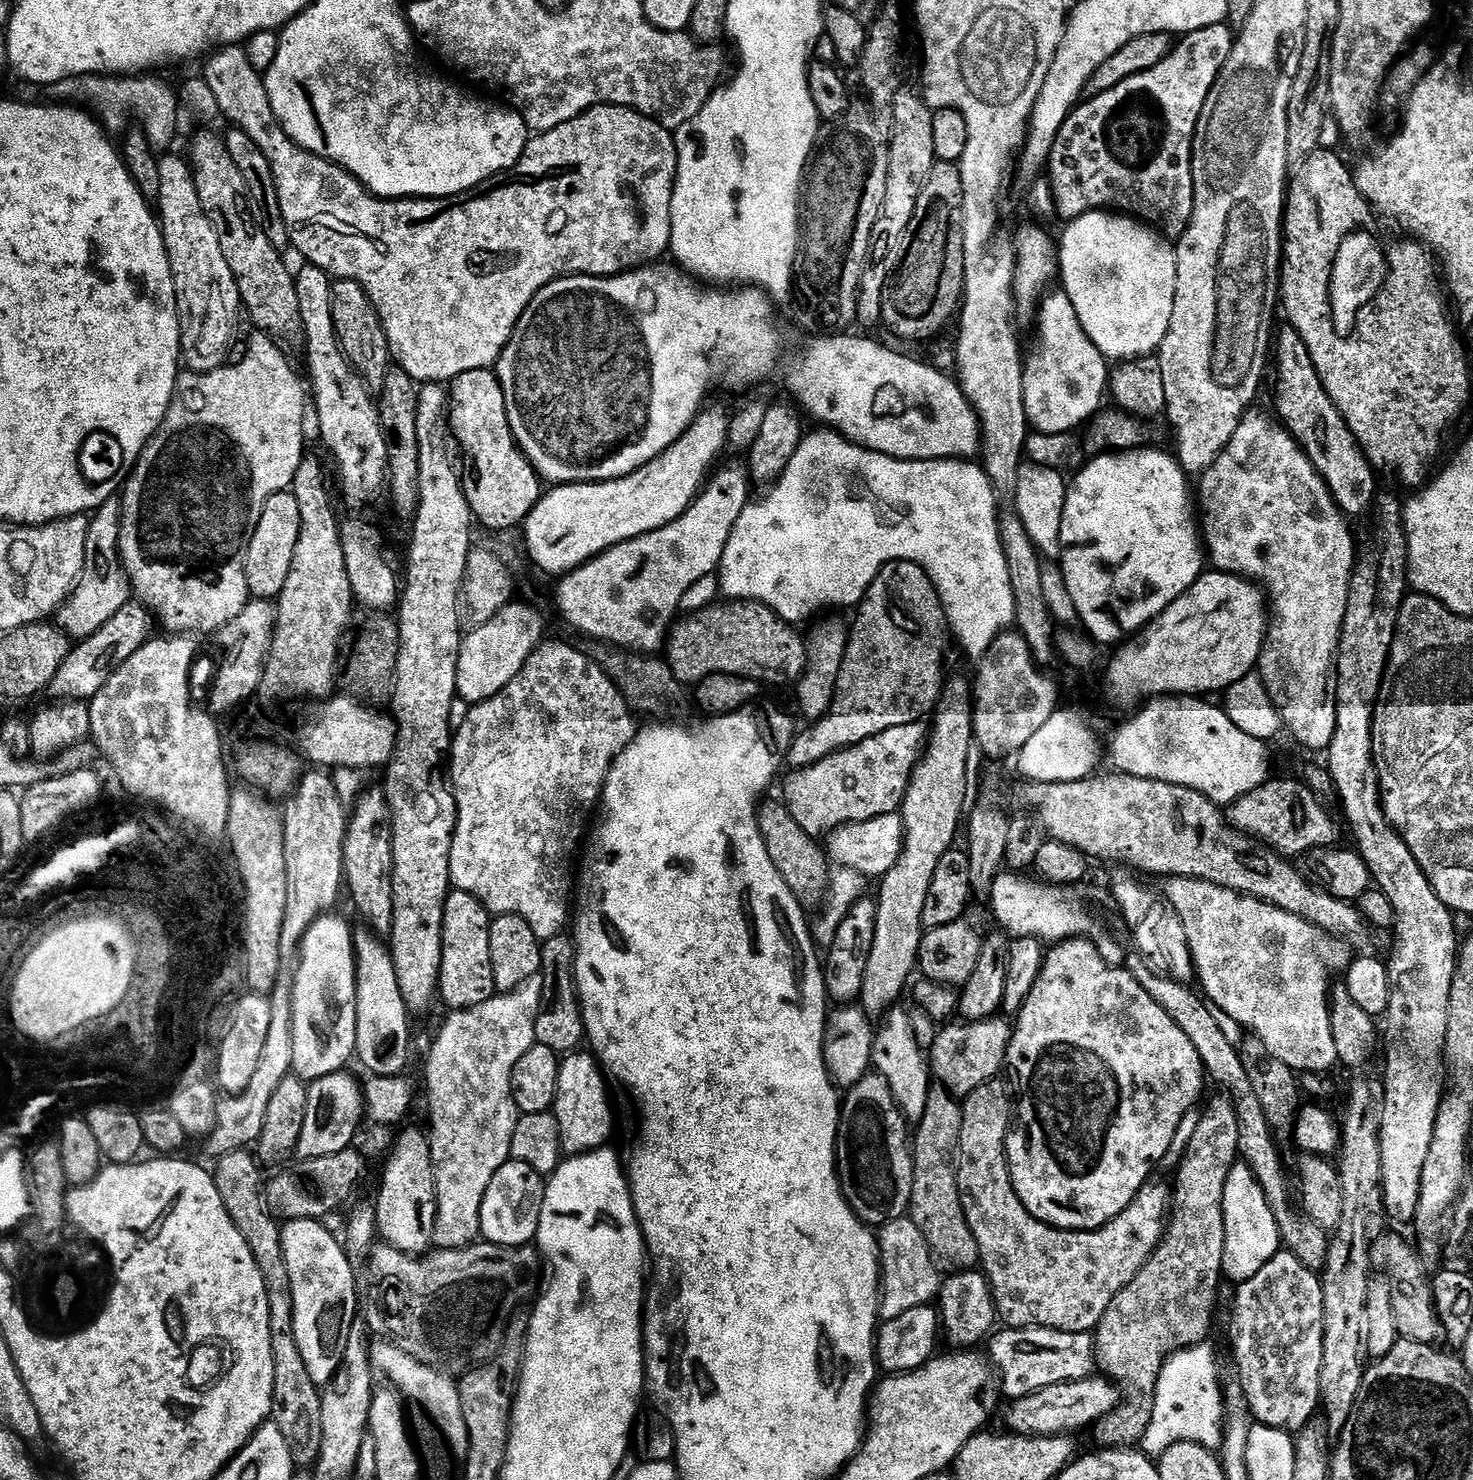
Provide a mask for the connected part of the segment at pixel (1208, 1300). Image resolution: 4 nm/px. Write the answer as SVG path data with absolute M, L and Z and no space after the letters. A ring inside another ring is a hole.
M1216 1094L1208 1106L1203 1109L1201 1114L1201 1122L1195 1128L1193 1138L1190 1139L1188 1149L1184 1154L1180 1166L1176 1168L1174 1177L1176 1177L1176 1189L1173 1187L1170 1192L1170 1215L1166 1220L1166 1227L1162 1235L1160 1243L1156 1249L1152 1251L1152 1256L1144 1263L1142 1268L1138 1270L1138 1274L1132 1281L1123 1288L1114 1298L1114 1302L1110 1302L1110 1306L1094 1329L1094 1364L1097 1369L1100 1368L1105 1377L1116 1385L1119 1395L1122 1399L1117 1403L1116 1408L1112 1412L1108 1412L1105 1416L1101 1416L1094 1425L1096 1431L1096 1440L1101 1449L1104 1450L1128 1450L1133 1446L1139 1445L1140 1440L1146 1434L1146 1426L1150 1426L1150 1418L1154 1410L1154 1398L1156 1397L1156 1387L1158 1386L1158 1374L1162 1370L1162 1366L1168 1360L1173 1352L1181 1352L1184 1348L1193 1348L1195 1344L1205 1343L1209 1339L1208 1331L1212 1328L1212 1311L1216 1308L1216 1287L1222 1281L1222 1273L1224 1270L1224 1223L1222 1222L1222 1190L1226 1190L1226 1174L1230 1174L1232 1165L1237 1163L1240 1147L1238 1146L1238 1118L1234 1114L1234 1106L1227 1095Z

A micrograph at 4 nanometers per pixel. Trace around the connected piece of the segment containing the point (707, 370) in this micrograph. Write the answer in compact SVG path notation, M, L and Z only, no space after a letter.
M656 262L619 276L561 276L538 290L530 306L526 306L504 352L494 365L494 371L500 379L502 394L506 398L506 414L512 436L532 463L541 481L548 483L549 480L549 485L559 486L617 480L620 476L628 476L634 470L646 466L646 462L658 458L658 454L665 452L683 432L687 432L705 407L704 399L708 396L708 387L715 380L720 380L724 388L744 392L747 388L762 383L775 370L776 363L780 360L780 328L776 325L776 308L768 301L771 300L769 293L755 286L740 286L734 290L737 292L726 292L730 290L705 286L679 267L664 263Z

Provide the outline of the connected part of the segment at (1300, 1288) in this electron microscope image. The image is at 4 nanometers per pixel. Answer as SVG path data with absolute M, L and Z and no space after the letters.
M1281 1250L1276 1253L1254 1278L1243 1281L1236 1292L1236 1301L1232 1304L1232 1321L1228 1324L1228 1336L1232 1339L1232 1356L1236 1359L1236 1372L1240 1375L1240 1388L1251 1419L1257 1424L1265 1424L1289 1434L1299 1434L1303 1428L1313 1423L1312 1415L1317 1415L1320 1403L1320 1375L1322 1374L1322 1338L1324 1337L1324 1299L1322 1298L1322 1280L1313 1269L1302 1266L1293 1252Z

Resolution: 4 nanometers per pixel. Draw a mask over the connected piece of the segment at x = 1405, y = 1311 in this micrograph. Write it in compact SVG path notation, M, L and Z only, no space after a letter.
M1388 1232L1371 1241L1368 1257L1372 1260L1373 1273L1385 1276L1387 1287L1391 1289L1390 1306L1394 1316L1397 1337L1401 1340L1413 1340L1419 1344L1435 1345L1441 1337L1442 1329L1436 1318L1432 1286L1424 1280L1424 1264L1420 1256L1396 1232Z

